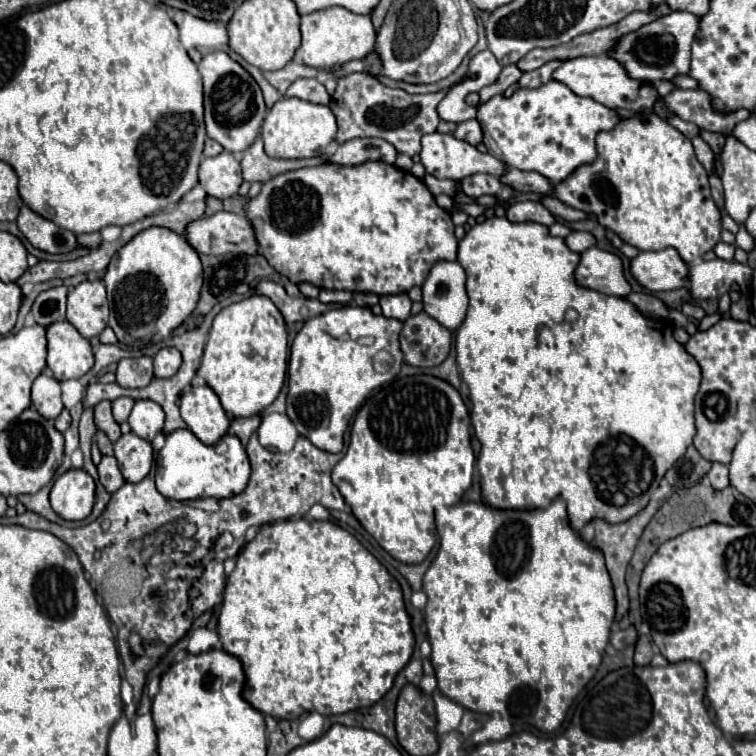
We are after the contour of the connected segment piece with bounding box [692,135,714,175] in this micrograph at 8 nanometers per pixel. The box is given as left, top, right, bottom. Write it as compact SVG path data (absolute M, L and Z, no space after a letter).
M700 135L692 137L692 145L694 145L694 151L696 151L698 161L702 163L702 167L704 167L704 169L708 171L708 175L710 175L710 171L712 171L712 163L714 163L714 151L710 149L710 145L708 145Z

